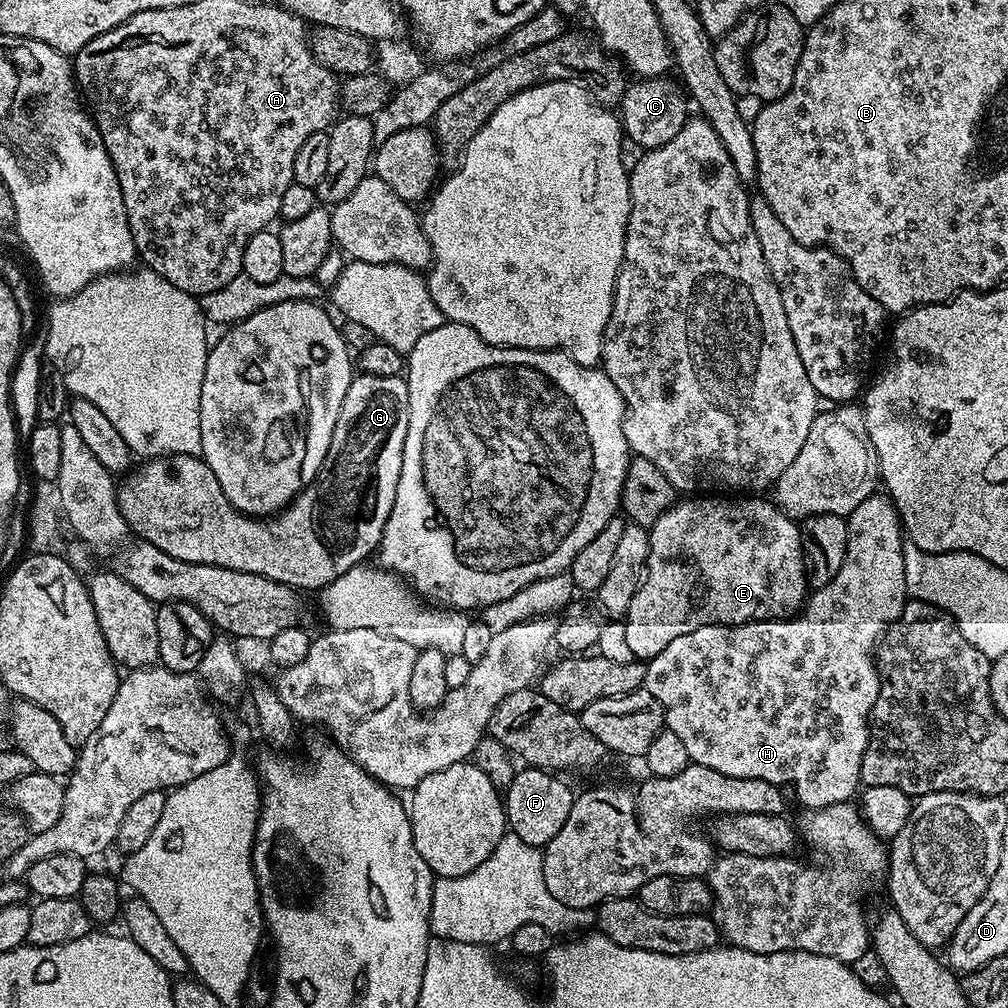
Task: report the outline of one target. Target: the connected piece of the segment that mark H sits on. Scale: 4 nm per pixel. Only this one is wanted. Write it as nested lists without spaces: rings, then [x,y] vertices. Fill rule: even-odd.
[[[887,494],[867,497],[846,519],[848,541],[846,542],[846,558],[842,558],[842,570],[838,570],[838,574],[834,574],[834,578],[830,578],[826,586],[815,589],[807,597],[806,603],[798,614],[793,614],[783,620],[752,620],[749,624],[698,626],[698,630],[690,630],[690,634],[682,634],[674,638],[674,642],[670,642],[670,646],[666,646],[662,654],[647,661],[644,669],[644,687],[650,694],[654,694],[654,698],[658,698],[664,711],[667,731],[678,734],[679,740],[686,746],[686,754],[691,763],[698,766],[710,766],[710,770],[718,770],[718,774],[726,774],[730,778],[762,778],[762,782],[781,786],[789,784],[796,791],[797,798],[804,803],[805,809],[846,804],[857,795],[861,787],[862,754],[866,754],[868,745],[868,721],[872,718],[872,707],[880,693],[880,675],[876,672],[875,658],[877,645],[902,614],[904,605],[910,599],[906,590],[906,574],[904,573],[906,537],[900,523],[900,515],[892,499]]]

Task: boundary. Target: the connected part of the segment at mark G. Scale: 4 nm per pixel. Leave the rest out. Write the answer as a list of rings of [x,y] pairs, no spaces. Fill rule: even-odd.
[[[363,374],[353,375],[350,386],[346,390],[346,398],[342,398],[342,410],[338,422],[334,426],[334,438],[330,438],[330,450],[326,450],[326,458],[318,470],[316,476],[311,477],[303,485],[301,491],[297,492],[296,497],[287,508],[275,513],[271,517],[270,523],[264,518],[253,518],[245,516],[238,511],[233,504],[228,501],[222,486],[218,486],[218,478],[214,478],[214,470],[200,456],[169,456],[167,458],[148,458],[143,461],[144,464],[133,467],[119,481],[116,490],[116,501],[122,510],[124,520],[129,529],[141,540],[148,540],[158,550],[170,554],[170,558],[178,558],[182,562],[194,562],[195,564],[209,564],[210,566],[222,566],[230,570],[242,570],[250,574],[262,574],[279,584],[287,584],[289,588],[303,590],[305,593],[315,593],[317,590],[323,590],[330,582],[342,578],[354,567],[363,565],[368,555],[375,553],[380,546],[380,539],[384,533],[386,522],[390,518],[390,510],[394,506],[394,494],[398,490],[398,474],[402,474],[402,450],[406,446],[406,430],[410,422],[410,402],[408,401],[408,381],[403,375],[382,378],[381,376],[365,376]]]

